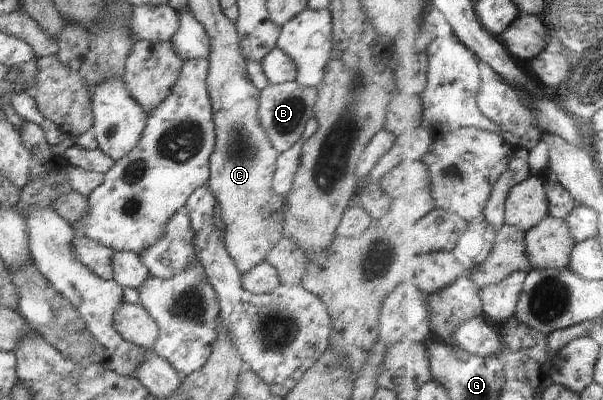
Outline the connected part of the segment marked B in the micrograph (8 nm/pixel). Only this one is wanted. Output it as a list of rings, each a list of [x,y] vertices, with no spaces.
[[[296,81],[270,85],[260,92],[257,117],[272,148],[275,148],[277,153],[290,150],[300,139],[307,121],[314,117],[317,100],[316,89],[300,86]]]

